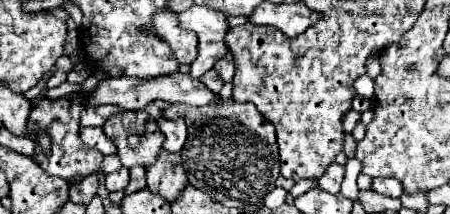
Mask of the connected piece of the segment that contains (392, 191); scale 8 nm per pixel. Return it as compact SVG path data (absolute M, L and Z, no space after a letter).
M387 177L387 179L373 179L373 191L381 193L381 195L389 195L389 197L401 197L405 193L405 189L401 187L399 179Z

